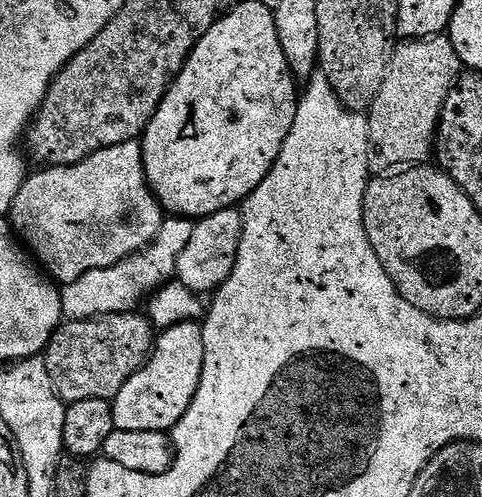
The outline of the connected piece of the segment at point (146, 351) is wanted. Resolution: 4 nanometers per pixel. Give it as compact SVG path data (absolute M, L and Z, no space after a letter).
M144 314L98 315L95 319L62 322L43 352L51 385L66 404L75 401L112 401L131 381L133 374L149 360L155 346L155 327Z

